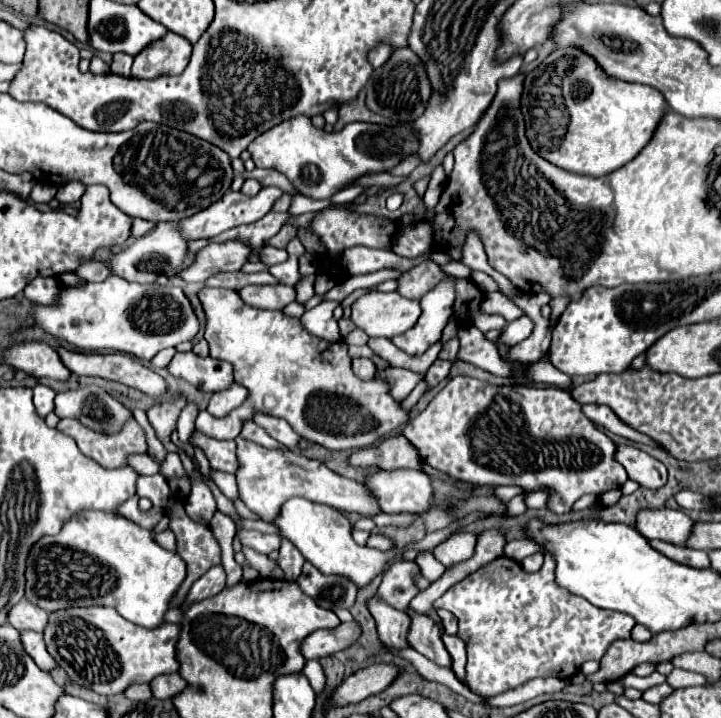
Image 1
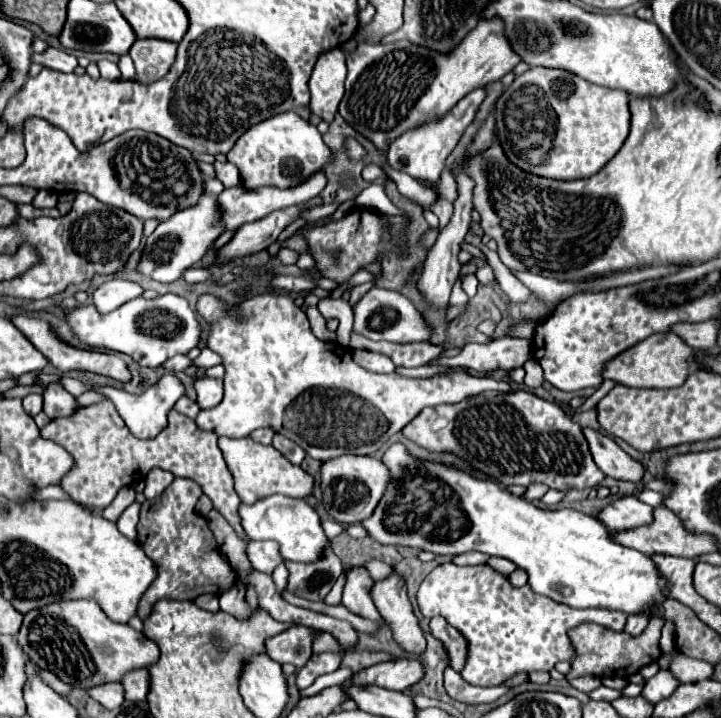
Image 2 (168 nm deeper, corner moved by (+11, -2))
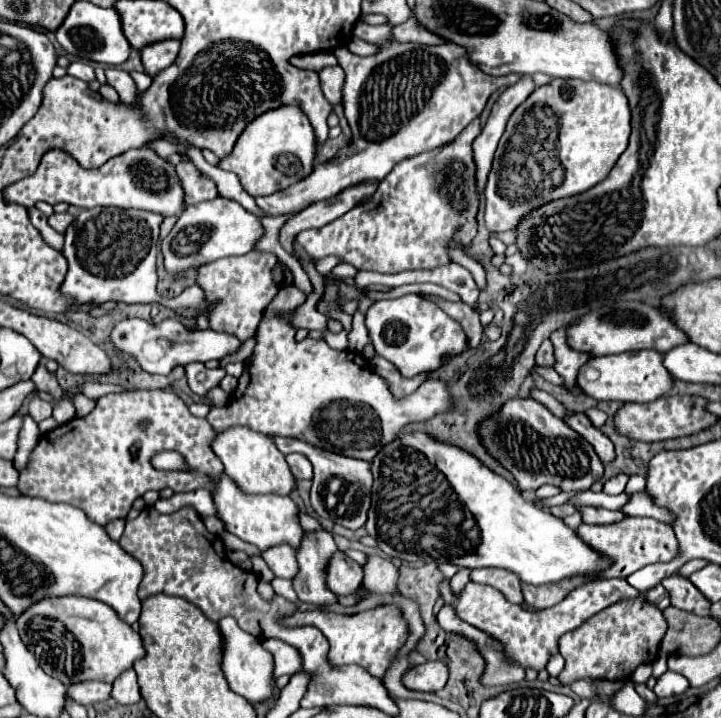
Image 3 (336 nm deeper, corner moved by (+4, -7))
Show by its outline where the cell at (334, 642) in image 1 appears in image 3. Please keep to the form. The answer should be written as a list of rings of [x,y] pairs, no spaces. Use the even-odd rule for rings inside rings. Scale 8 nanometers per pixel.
[[[267,638],[261,642],[265,650],[269,650],[275,658],[275,678],[283,676],[283,674],[297,674],[303,670],[303,658],[299,658],[299,650],[295,650],[295,646],[277,640],[277,638]]]

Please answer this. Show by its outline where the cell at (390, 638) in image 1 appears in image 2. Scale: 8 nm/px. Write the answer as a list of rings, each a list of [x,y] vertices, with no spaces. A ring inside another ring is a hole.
[[[354,567],[354,569],[346,571],[346,585],[344,585],[344,593],[342,593],[342,603],[352,613],[376,621],[376,617],[380,617],[380,613],[374,609],[374,603],[370,597],[372,583],[374,581],[370,579],[370,575],[364,567]]]

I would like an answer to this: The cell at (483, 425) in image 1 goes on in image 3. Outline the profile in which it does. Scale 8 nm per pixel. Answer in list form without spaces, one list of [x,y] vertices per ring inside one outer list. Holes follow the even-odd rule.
[[[533,398],[507,400],[499,412],[479,422],[477,432],[485,450],[515,476],[521,490],[551,484],[563,492],[579,492],[603,478],[603,464],[593,446]]]

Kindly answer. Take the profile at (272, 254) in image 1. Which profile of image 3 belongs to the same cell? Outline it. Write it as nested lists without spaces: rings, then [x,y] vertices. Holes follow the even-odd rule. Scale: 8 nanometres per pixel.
[[[325,256],[325,258],[313,260],[313,262],[315,262],[315,268],[317,268],[317,272],[319,272],[321,276],[325,276],[325,274],[329,274],[329,272],[333,270],[333,266],[335,266],[335,264],[339,264],[341,260],[339,260],[339,258],[335,258],[335,256]]]

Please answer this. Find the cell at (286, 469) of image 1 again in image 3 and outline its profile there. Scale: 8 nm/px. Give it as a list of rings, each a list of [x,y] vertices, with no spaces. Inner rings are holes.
[[[233,426],[213,440],[211,448],[221,458],[225,466],[225,474],[233,478],[233,482],[247,494],[279,494],[289,496],[297,488],[297,480],[291,474],[285,456],[279,454],[271,436],[263,436],[243,426]]]

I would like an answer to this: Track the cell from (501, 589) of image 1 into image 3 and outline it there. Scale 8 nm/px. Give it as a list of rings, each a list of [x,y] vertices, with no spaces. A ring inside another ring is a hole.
[[[445,578],[439,584],[441,598],[445,606],[453,606],[457,616],[465,620],[467,624],[483,630],[503,646],[503,654],[509,660],[509,664],[521,666],[521,668],[533,668],[533,670],[545,670],[551,656],[559,654],[559,638],[581,626],[587,618],[593,614],[605,610],[607,606],[619,602],[619,600],[635,600],[639,598],[639,590],[631,588],[626,579],[613,578],[601,579],[597,582],[587,582],[579,588],[575,588],[567,598],[563,598],[559,604],[545,608],[545,610],[527,610],[519,604],[511,604],[497,588],[487,584],[469,582],[459,594],[451,590],[451,580]]]

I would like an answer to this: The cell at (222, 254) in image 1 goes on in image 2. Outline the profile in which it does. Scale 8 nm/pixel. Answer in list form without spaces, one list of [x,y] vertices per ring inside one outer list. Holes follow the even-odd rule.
[[[314,197],[302,205],[292,205],[292,207],[280,209],[280,211],[274,211],[260,221],[242,225],[236,231],[236,235],[232,237],[232,241],[220,249],[220,263],[268,249],[290,223],[300,219],[306,209],[312,209],[318,205],[322,205],[322,199]]]

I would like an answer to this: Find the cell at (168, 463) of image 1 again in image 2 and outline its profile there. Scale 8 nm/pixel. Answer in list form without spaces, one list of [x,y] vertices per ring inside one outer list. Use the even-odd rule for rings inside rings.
[[[152,469],[152,473],[148,473],[146,477],[146,489],[144,489],[144,497],[152,499],[164,493],[164,489],[172,483],[170,473],[164,473],[160,469]]]

